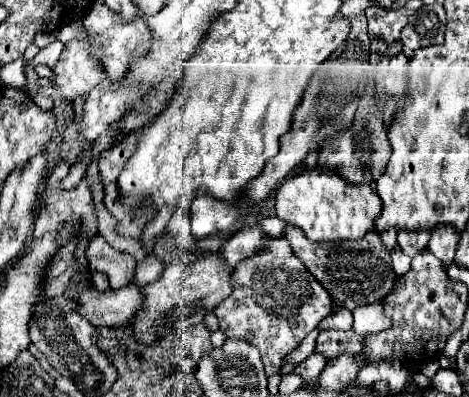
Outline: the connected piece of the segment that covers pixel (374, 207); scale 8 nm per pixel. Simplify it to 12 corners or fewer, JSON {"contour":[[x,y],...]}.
{"contour":[[303,170],[277,216],[311,242],[375,230],[381,198],[335,172]]}

